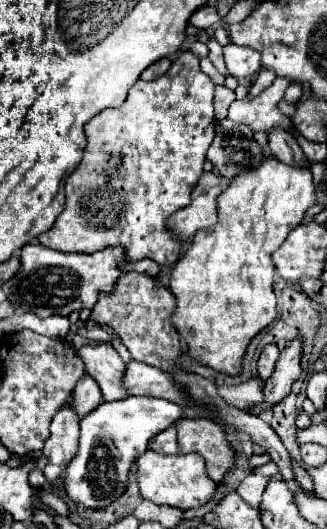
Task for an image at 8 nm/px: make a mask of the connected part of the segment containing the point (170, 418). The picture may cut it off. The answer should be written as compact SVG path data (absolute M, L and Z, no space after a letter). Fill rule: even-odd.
M127 397L115 403L101 403L81 419L81 437L77 455L63 473L67 497L85 509L105 509L127 489L129 469L135 459L149 449L149 439L181 417L181 407L151 397Z

